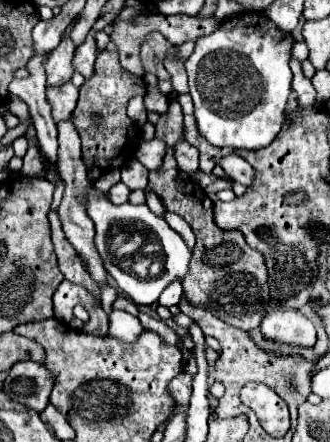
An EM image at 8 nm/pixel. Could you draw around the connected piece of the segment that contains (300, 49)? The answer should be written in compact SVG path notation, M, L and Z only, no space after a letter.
M302 23L296 27L296 31L292 33L292 37L294 37L294 57L296 59L300 59L300 61L304 61L304 59L308 59L308 47L306 47L306 43L304 43L304 37L302 37Z

